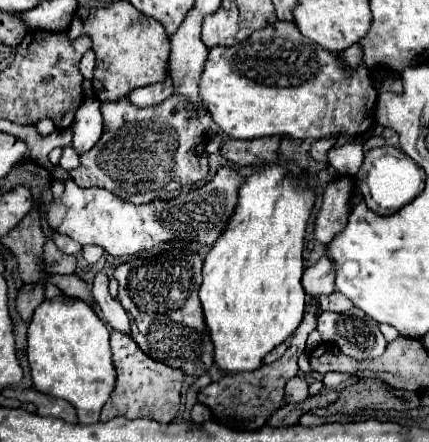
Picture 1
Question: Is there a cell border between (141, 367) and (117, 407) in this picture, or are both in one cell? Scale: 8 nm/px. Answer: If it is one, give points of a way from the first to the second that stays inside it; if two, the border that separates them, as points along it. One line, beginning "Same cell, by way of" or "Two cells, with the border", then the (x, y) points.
Same cell, by way of (123, 401)

